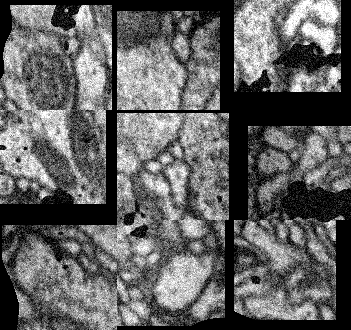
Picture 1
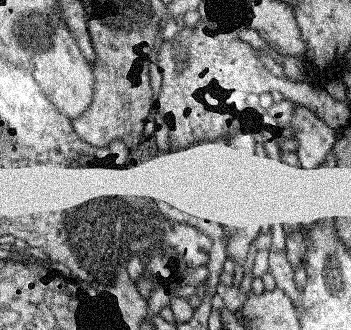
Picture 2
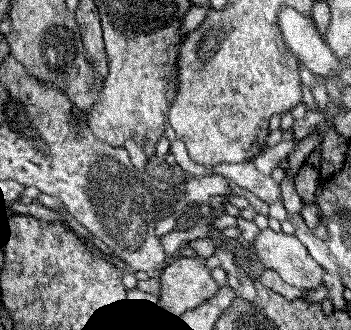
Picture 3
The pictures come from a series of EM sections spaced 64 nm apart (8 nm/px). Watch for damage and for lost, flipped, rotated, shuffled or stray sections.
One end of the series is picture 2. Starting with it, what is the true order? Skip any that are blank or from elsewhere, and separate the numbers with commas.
2, 3, 1

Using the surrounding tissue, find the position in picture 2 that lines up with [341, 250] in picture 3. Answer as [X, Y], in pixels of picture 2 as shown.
[326, 299]

